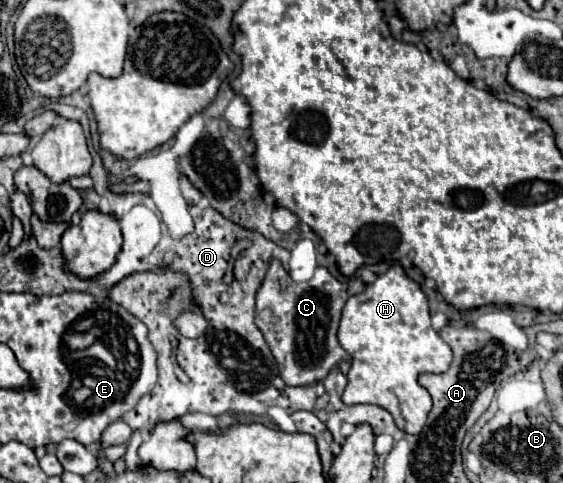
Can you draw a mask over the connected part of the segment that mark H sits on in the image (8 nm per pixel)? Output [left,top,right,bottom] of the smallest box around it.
[337,265,453,435]

